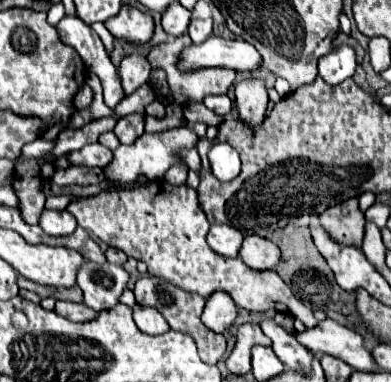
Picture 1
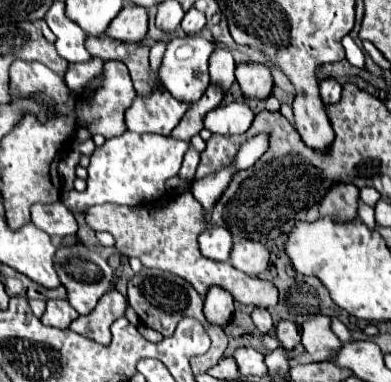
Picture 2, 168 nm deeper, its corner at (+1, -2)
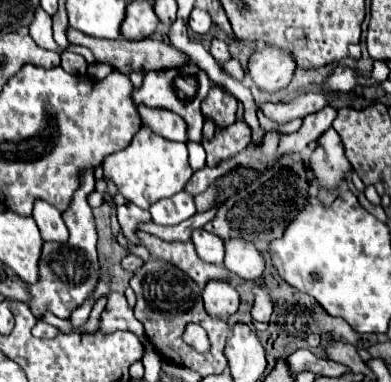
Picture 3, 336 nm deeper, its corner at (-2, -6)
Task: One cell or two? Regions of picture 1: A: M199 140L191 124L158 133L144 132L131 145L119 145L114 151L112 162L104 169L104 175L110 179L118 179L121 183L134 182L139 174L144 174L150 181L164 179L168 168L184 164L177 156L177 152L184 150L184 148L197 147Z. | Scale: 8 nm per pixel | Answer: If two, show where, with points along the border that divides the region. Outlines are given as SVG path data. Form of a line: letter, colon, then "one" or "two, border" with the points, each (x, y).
A: one

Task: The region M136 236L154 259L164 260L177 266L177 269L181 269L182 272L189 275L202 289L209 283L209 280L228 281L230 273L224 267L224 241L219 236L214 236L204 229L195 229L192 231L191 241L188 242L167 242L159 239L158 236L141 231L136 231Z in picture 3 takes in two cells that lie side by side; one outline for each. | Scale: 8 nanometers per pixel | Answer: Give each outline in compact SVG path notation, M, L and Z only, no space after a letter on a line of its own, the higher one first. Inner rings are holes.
M195 229L192 231L191 241L201 260L208 264L224 266L225 247L222 238L204 229Z
M136 231L136 236L154 259L164 260L177 266L177 269L189 275L202 289L209 280L228 281L229 271L224 266L208 264L201 260L192 241L167 242L159 239L158 236L141 231Z

